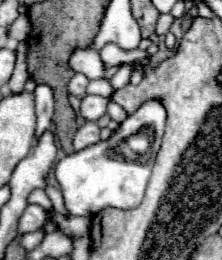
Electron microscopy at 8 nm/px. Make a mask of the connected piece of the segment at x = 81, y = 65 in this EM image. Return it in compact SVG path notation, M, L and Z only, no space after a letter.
M92 46L82 48L82 50L74 50L70 56L70 68L74 72L86 74L90 80L112 78L118 69L118 67L114 67L106 70L102 60L100 60L100 54L96 50L92 50Z

